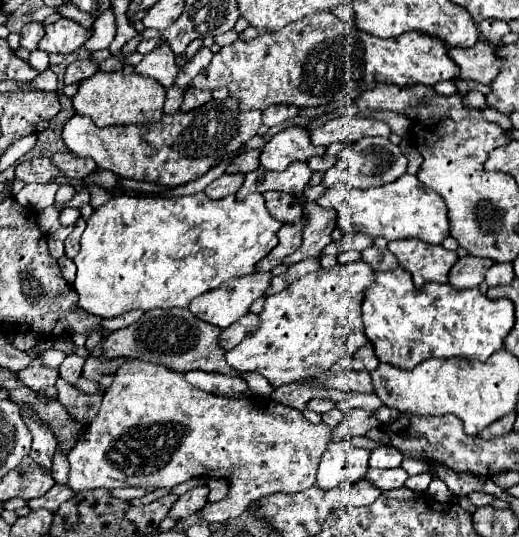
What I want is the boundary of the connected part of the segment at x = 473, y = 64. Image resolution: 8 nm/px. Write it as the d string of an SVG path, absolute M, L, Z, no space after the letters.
M482 35L472 49L450 49L452 61L460 67L460 79L474 79L488 85L500 69L500 57L496 57L496 49L498 45Z

